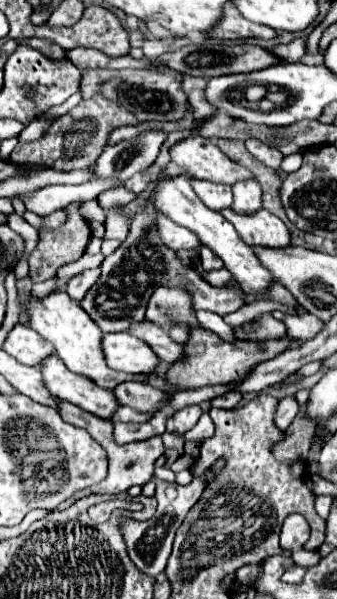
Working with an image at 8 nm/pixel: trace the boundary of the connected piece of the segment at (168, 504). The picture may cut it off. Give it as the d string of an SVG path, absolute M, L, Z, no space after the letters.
M217 459L217 463L213 463L213 467L209 467L209 471L203 477L193 479L189 485L183 485L183 489L177 483L167 483L167 481L161 481L153 475L151 481L155 481L155 485L157 485L157 503L159 503L155 517L151 517L149 521L135 521L131 517L123 517L123 515L119 517L119 531L121 531L123 541L127 545L129 559L141 571L145 571L145 575L155 577L165 569L165 563L171 555L177 527L181 527L189 509L199 501L201 493L205 491L205 483L209 483L209 479L213 479L213 475L217 475L217 471L221 471L221 467L225 467L225 459Z

